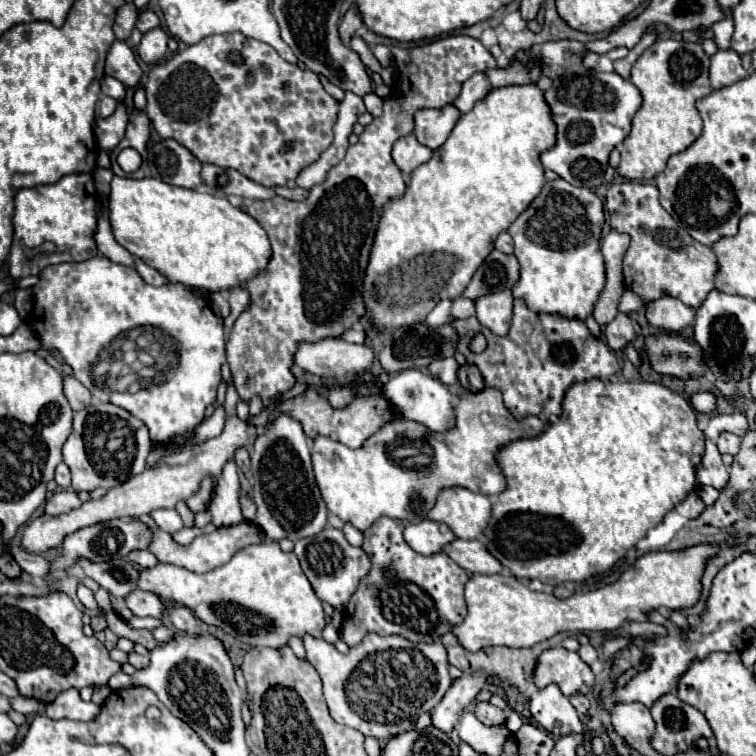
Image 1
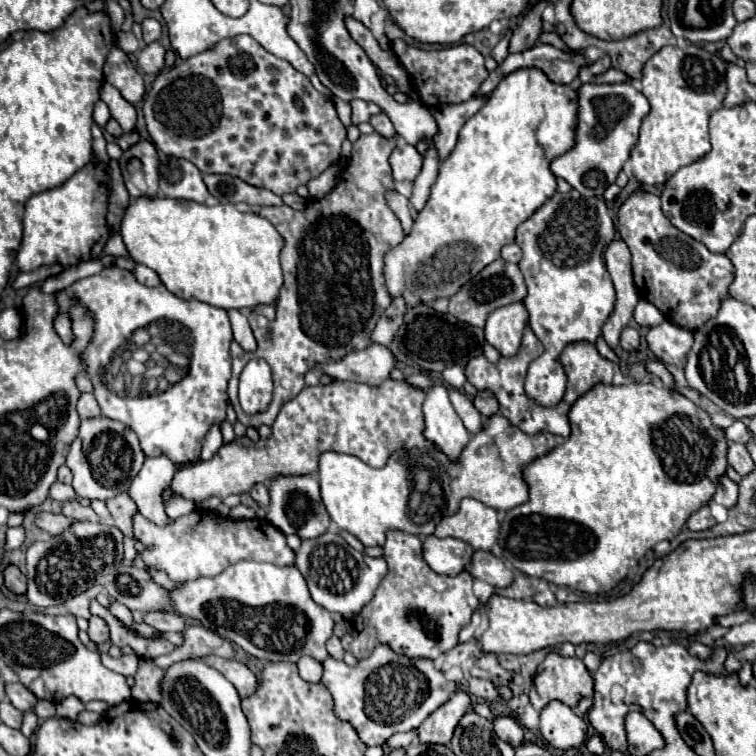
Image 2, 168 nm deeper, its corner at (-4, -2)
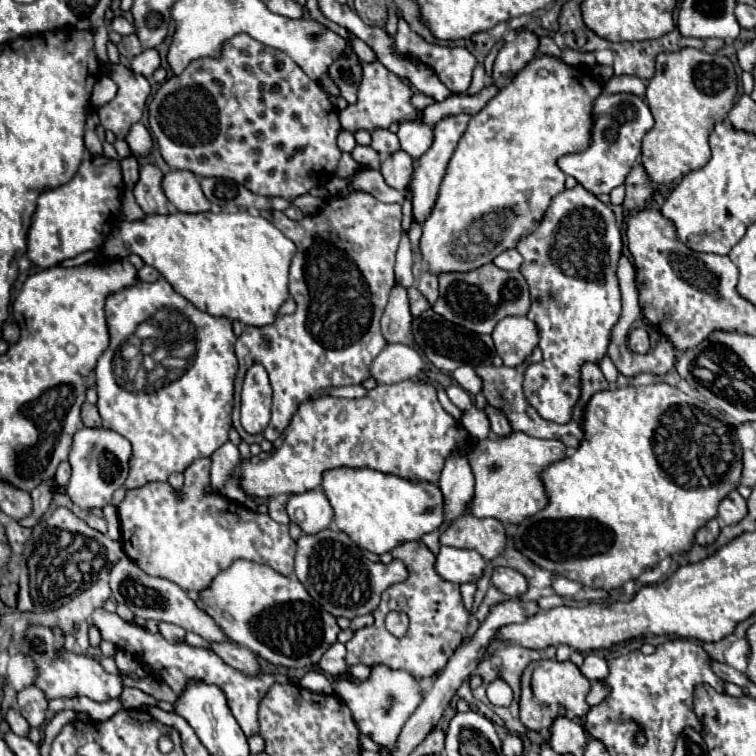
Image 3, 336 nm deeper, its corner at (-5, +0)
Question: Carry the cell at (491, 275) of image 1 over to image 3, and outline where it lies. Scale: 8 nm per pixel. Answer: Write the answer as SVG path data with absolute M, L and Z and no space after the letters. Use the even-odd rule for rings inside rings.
M484 264L470 272L444 272L440 278L440 296L432 310L444 320L476 334L492 334L494 326L506 316L526 316L530 308L528 284L520 272L506 272L494 264Z

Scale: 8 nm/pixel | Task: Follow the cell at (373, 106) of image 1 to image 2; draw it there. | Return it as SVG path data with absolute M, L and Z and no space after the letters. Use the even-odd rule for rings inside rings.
M385 112L375 114L369 122L381 136L393 136L395 134L395 128L393 128L393 124L391 124L391 120L389 120L389 116Z

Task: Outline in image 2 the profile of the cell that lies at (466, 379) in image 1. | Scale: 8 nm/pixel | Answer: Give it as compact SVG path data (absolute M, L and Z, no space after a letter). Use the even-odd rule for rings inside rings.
M481 390L481 392L477 392L477 396L473 398L473 404L475 404L475 408L477 408L485 418L491 416L491 414L495 414L497 408L499 408L495 396L493 396L489 390Z

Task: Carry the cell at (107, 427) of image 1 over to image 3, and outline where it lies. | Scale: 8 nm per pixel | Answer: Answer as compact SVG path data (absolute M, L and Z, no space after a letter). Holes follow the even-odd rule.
M82 428L80 432L76 432L68 460L72 466L72 476L66 490L70 500L82 510L104 508L106 504L110 504L114 490L118 490L128 476L130 454L132 454L130 442L112 430Z

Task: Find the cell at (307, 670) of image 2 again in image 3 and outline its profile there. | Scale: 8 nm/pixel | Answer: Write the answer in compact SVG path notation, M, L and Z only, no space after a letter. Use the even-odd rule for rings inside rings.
M308 672L300 678L300 686L306 690L312 690L316 694L334 694L334 688L328 680L328 676L324 676L322 672Z

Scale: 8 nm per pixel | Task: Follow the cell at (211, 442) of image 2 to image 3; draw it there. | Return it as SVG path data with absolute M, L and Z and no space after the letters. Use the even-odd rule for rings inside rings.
M200 458L184 470L182 490L174 490L168 482L148 482L140 488L126 492L126 498L118 504L120 536L126 556L136 562L146 574L166 578L178 584L182 590L202 592L206 590L214 576L226 570L234 560L252 560L270 566L282 576L294 574L294 554L296 542L288 534L288 526L274 522L268 514L258 514L242 504L234 504L218 492L206 492L210 484L210 458Z

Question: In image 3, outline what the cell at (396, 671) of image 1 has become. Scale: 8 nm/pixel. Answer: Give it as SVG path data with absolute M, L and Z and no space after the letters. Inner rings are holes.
M372 666L372 676L364 682L352 680L348 676L338 678L336 694L350 708L358 730L370 736L382 748L392 748L396 744L398 734L404 728L406 720L414 714L414 710L422 702L422 694L416 678L404 674L402 670L388 670L388 666Z

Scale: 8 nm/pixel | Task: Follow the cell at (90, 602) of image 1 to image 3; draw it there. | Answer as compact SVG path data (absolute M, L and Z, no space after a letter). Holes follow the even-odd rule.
M98 608L92 612L90 616L90 626L96 626L100 632L102 640L108 640L112 644L116 644L116 648L130 652L136 660L142 660L142 664L150 668L150 674L158 680L162 678L164 684L168 684L172 688L174 694L182 694L186 684L190 680L198 680L204 684L214 684L218 686L228 702L228 708L232 712L232 716L236 718L236 722L240 724L242 732L246 734L246 738L258 734L258 704L260 700L266 696L266 692L270 690L272 684L282 682L282 684L298 684L298 680L282 676L282 674L260 674L260 676L244 676L242 672L238 672L236 668L228 666L214 650L210 648L194 648L188 644L170 644L166 642L160 634L152 634L146 632L146 628L126 622L122 620L118 614L106 612L104 608Z

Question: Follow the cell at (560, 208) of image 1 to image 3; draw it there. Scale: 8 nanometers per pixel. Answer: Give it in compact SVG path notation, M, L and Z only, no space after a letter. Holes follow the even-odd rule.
M576 184L572 190L564 190L552 198L552 204L546 210L544 220L540 222L536 232L524 236L518 242L516 250L524 258L520 272L528 282L532 298L528 318L538 326L538 346L544 354L542 362L528 366L524 376L524 394L544 420L568 424L572 418L572 410L580 398L580 368L584 362L598 364L604 358L610 344L612 328L622 314L620 286L616 276L616 266L622 256L622 234L616 226L612 208L602 204L582 184Z

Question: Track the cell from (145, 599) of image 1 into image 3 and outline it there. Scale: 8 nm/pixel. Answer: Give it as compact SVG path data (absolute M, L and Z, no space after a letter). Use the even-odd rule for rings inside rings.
M160 622L160 634L168 640L168 642L184 642L184 636L186 632L180 628L180 626L172 626L172 624L166 624L166 622Z

